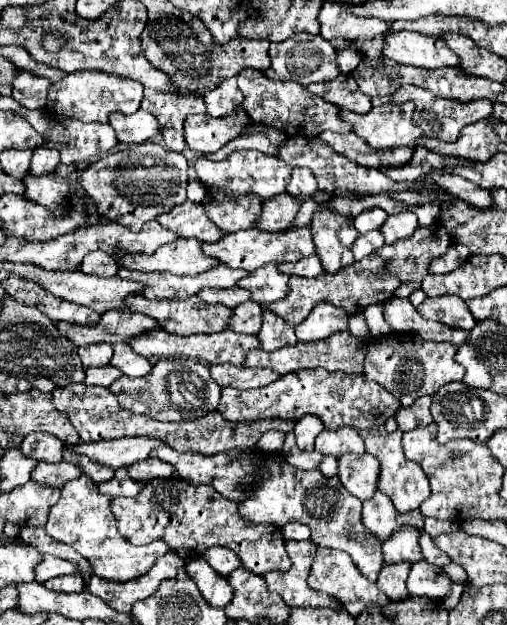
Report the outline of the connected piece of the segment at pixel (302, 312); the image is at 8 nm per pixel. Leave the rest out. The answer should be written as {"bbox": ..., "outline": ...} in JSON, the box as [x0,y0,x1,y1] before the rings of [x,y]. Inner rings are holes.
{"bbox":[269,253,401,327],"outline":[[[373,253],[373,255],[369,255],[369,257],[361,259],[361,261],[355,261],[351,267],[345,267],[343,271],[333,273],[333,275],[331,273],[323,273],[323,275],[319,275],[315,279],[291,275],[291,279],[289,279],[291,291],[289,291],[287,299],[281,299],[279,303],[271,303],[269,309],[275,309],[277,315],[283,317],[293,327],[299,325],[319,301],[327,301],[327,303],[333,303],[335,307],[343,307],[349,315],[363,313],[365,307],[391,299],[395,289],[401,285],[401,281],[397,277],[383,279],[381,271],[377,269],[377,263],[385,263],[385,259],[381,259],[379,255]]]}

